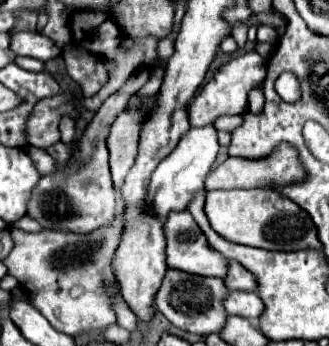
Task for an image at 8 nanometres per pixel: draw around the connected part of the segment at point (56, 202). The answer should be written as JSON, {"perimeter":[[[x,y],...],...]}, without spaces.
{"perimeter":[[[149,68],[137,70],[129,78],[129,82],[125,82],[125,86],[121,86],[121,90],[113,92],[101,104],[99,112],[95,114],[93,122],[85,130],[83,138],[73,148],[73,154],[77,156],[77,168],[75,168],[75,164],[73,166],[65,164],[67,156],[71,156],[71,146],[57,142],[47,148],[47,152],[59,162],[59,170],[51,176],[41,178],[39,184],[33,188],[31,200],[27,206],[27,216],[39,220],[41,226],[47,230],[79,232],[79,234],[93,232],[93,230],[97,230],[101,226],[109,226],[109,222],[113,222],[117,192],[113,190],[113,182],[111,182],[111,174],[109,174],[109,150],[105,146],[105,138],[109,136],[109,126],[115,120],[115,116],[125,110],[129,98],[149,80],[149,76],[151,76]]]}

